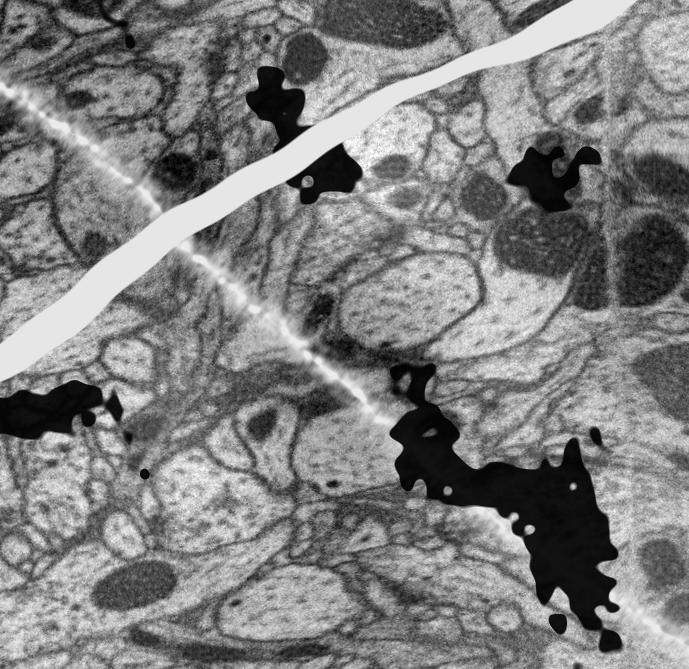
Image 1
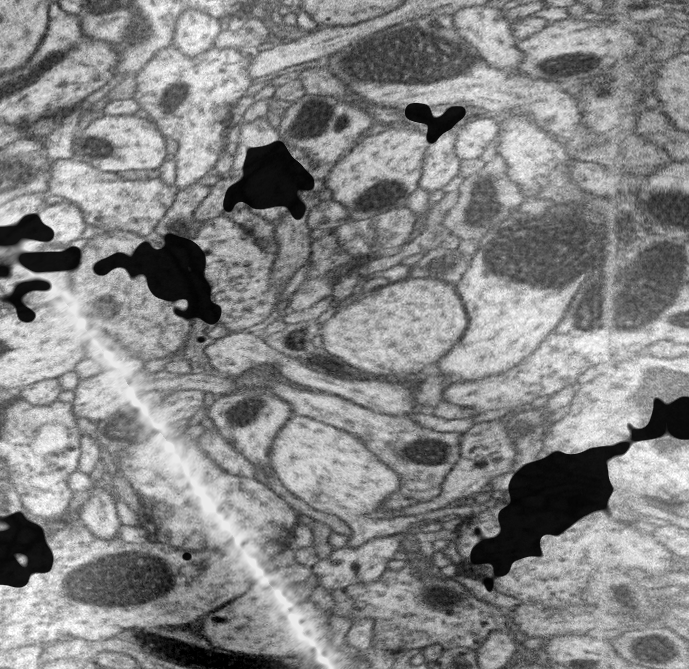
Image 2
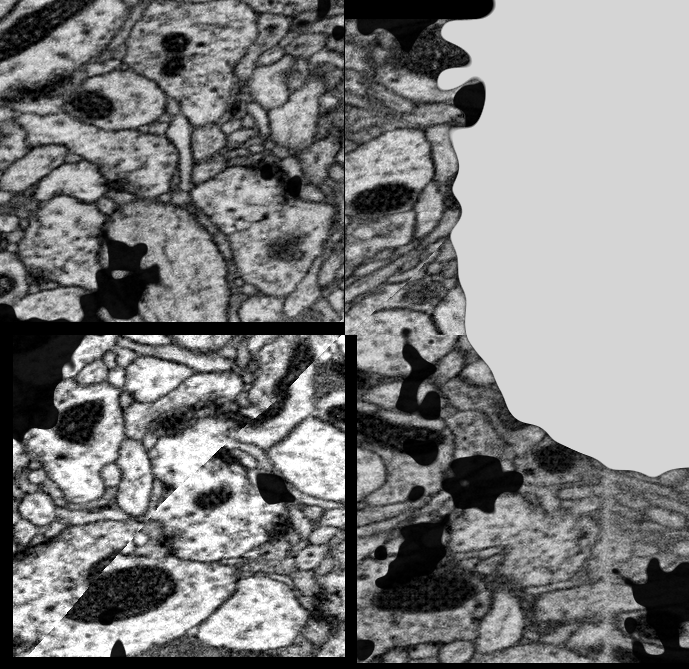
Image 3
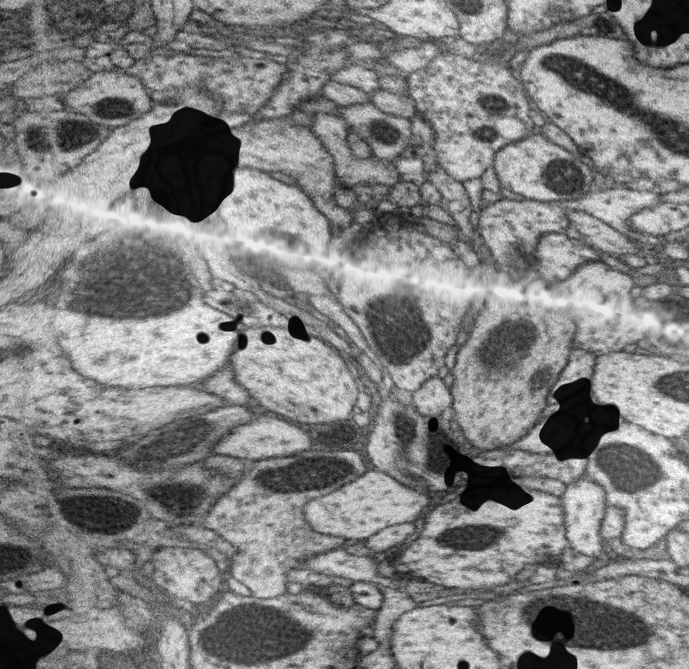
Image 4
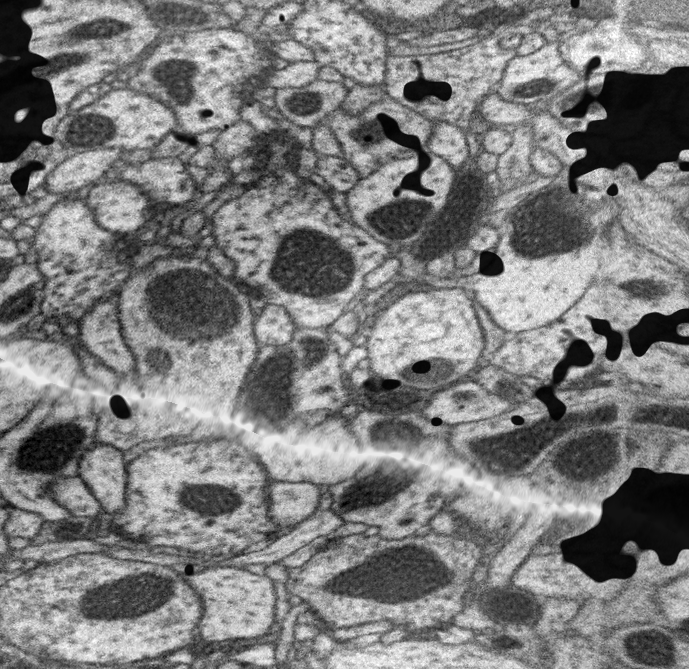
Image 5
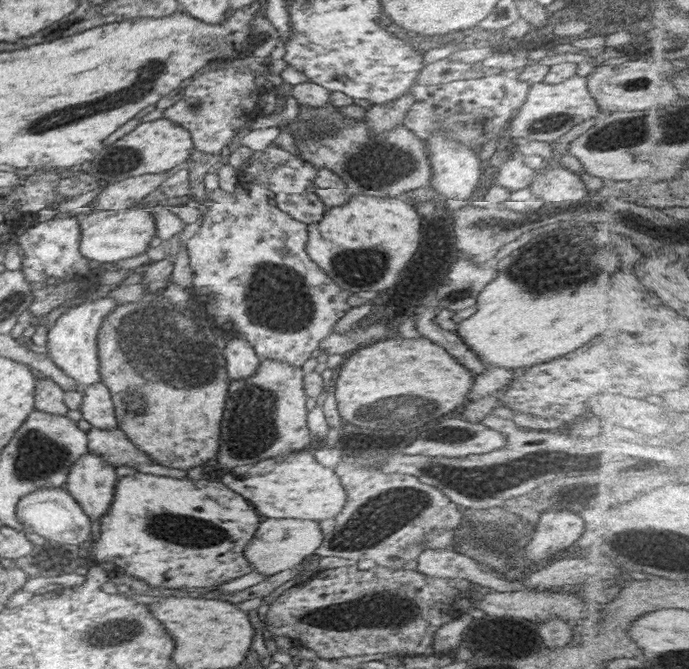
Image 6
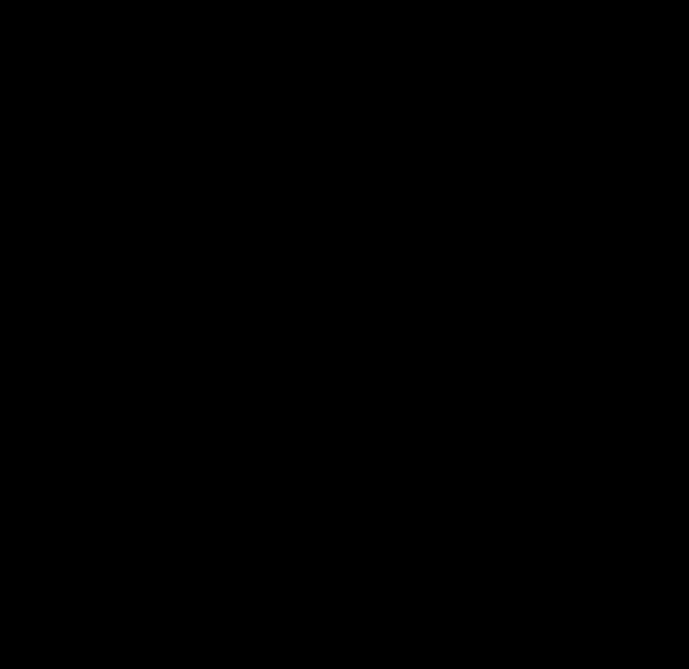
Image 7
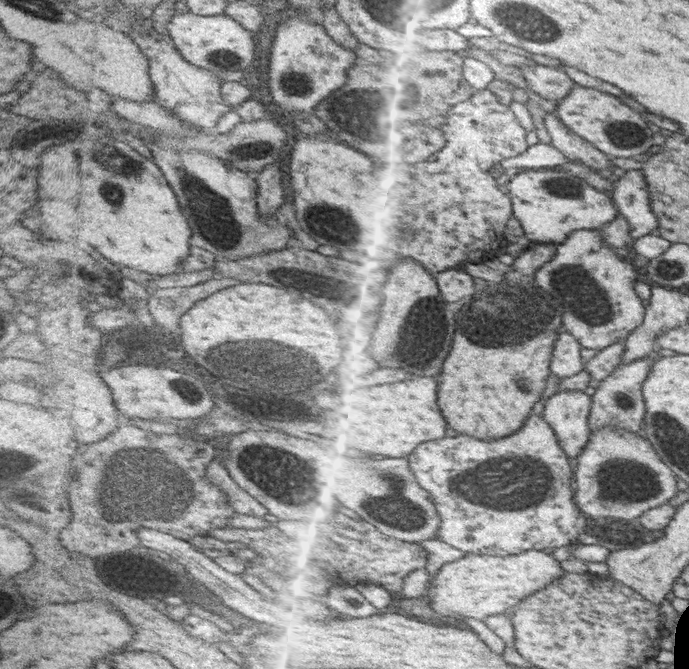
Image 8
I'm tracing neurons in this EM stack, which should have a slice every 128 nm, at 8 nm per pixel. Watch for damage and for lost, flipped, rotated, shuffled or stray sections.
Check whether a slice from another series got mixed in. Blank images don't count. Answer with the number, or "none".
none

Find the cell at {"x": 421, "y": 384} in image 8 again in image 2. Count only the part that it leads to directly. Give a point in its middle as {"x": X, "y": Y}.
{"x": 330, "y": 470}

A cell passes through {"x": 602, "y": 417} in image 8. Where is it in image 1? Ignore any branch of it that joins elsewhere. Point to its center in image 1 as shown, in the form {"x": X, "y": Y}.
{"x": 56, "y": 455}

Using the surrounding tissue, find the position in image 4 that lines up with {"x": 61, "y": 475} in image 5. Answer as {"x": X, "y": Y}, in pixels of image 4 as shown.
{"x": 626, "y": 488}

